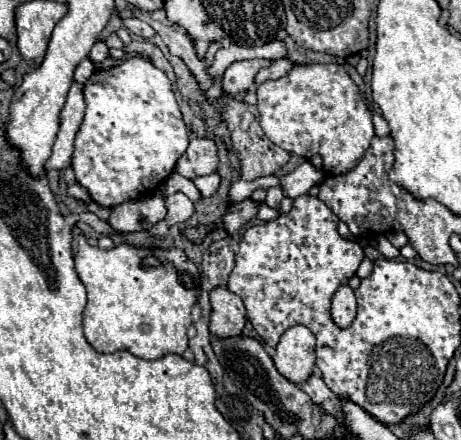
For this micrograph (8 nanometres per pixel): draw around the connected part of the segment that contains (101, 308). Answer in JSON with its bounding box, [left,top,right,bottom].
[76,240,200,360]

